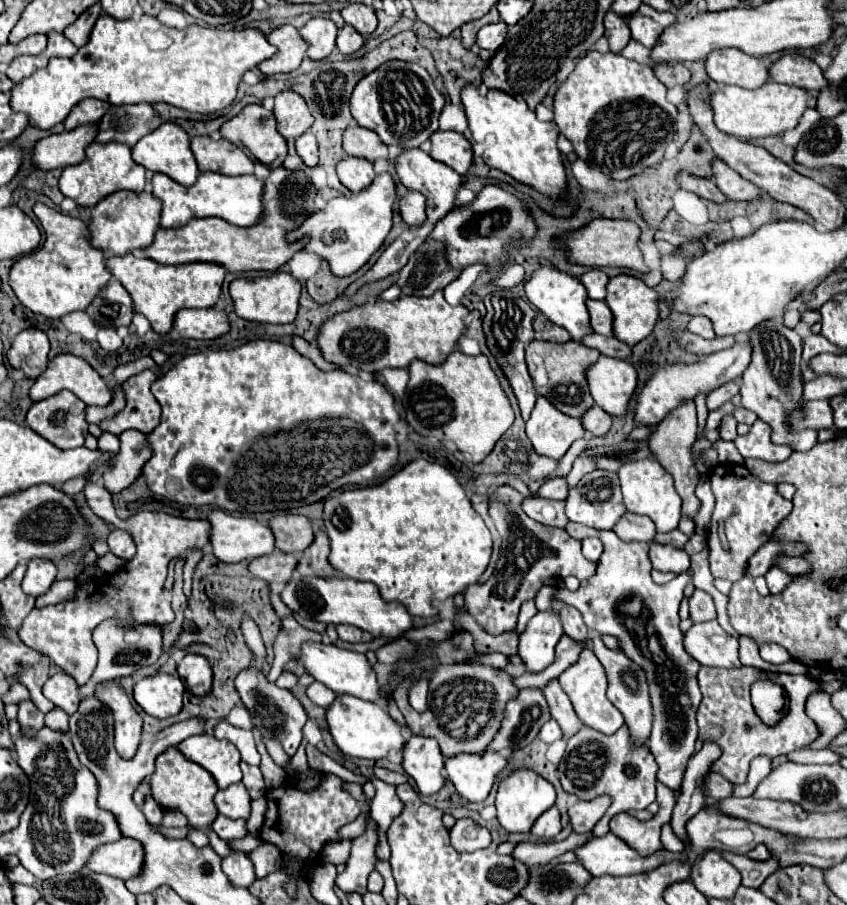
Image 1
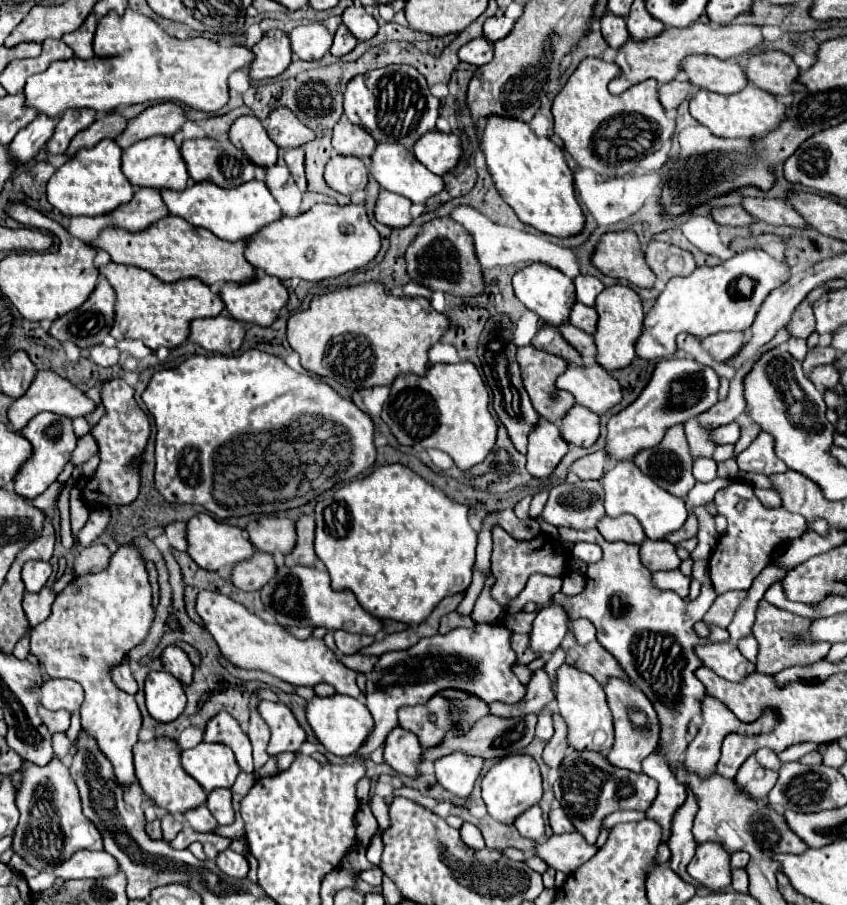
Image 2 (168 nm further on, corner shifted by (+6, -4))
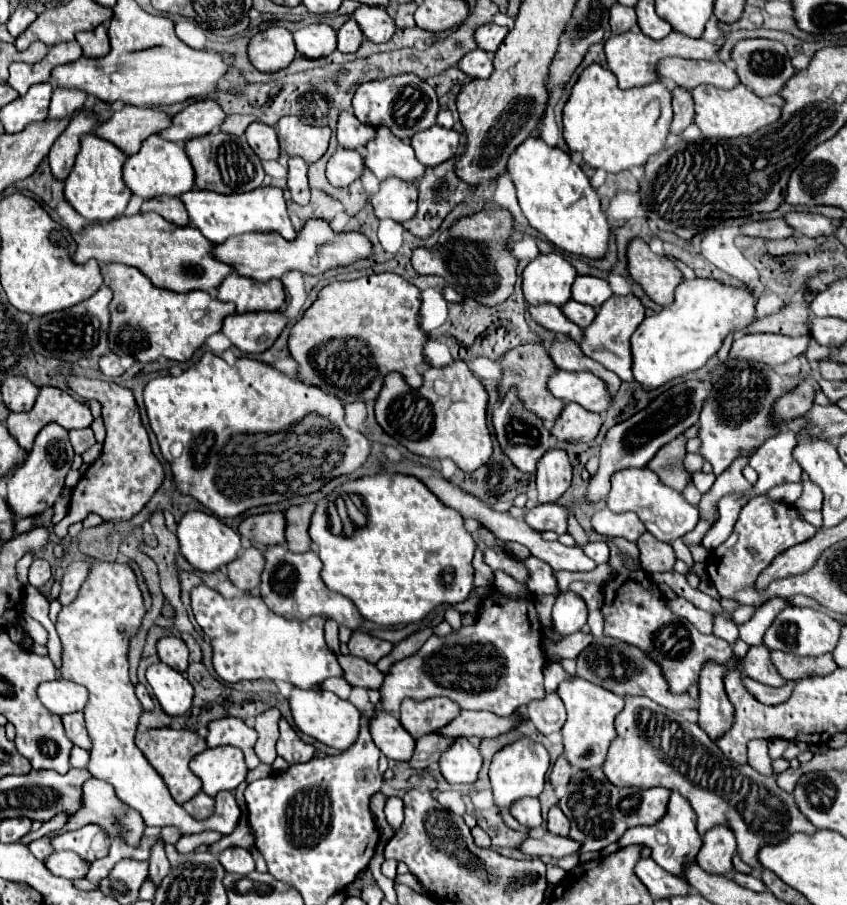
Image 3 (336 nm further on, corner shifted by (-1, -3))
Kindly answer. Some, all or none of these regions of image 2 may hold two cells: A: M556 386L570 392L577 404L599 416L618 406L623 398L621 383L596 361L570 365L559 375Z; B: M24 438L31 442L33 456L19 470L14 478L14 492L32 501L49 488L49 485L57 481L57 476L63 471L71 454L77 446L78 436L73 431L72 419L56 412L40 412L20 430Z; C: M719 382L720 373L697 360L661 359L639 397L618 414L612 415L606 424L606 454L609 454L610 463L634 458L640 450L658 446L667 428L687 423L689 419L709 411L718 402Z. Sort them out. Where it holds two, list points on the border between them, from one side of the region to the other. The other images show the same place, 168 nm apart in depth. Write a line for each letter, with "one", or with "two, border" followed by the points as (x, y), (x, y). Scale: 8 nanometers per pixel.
A: one
B: one
C: one

